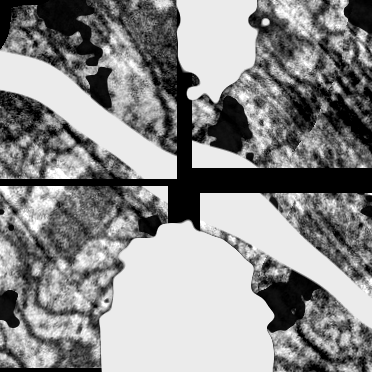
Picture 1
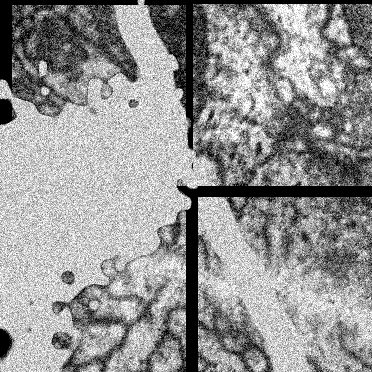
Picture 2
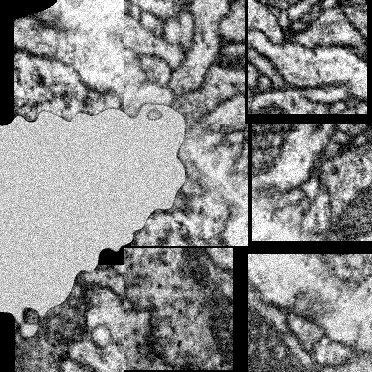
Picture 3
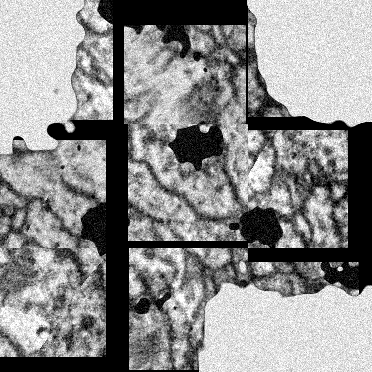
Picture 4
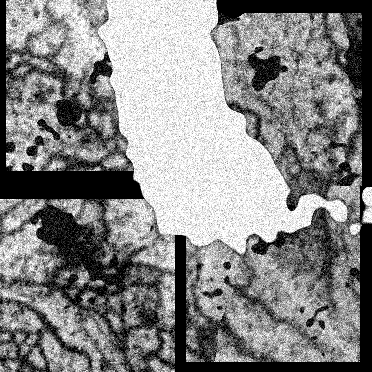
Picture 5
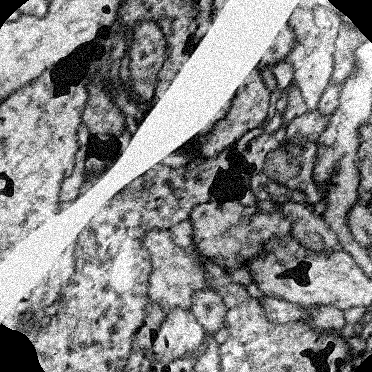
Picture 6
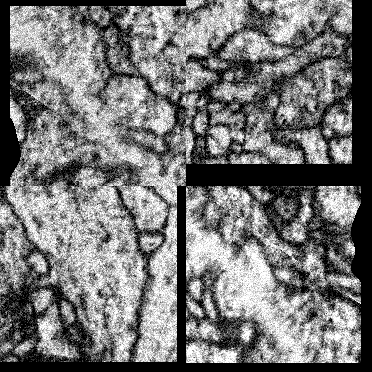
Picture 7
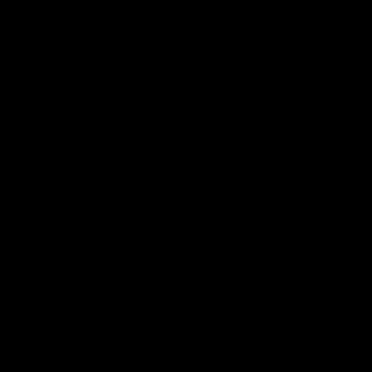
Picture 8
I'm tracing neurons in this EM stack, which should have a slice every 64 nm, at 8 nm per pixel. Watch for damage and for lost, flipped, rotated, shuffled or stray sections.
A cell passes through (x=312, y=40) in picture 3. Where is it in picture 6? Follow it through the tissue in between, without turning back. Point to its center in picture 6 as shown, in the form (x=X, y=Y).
(x=367, y=230)

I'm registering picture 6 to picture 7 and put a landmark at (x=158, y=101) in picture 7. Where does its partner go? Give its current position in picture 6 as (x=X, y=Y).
(x=149, y=252)

